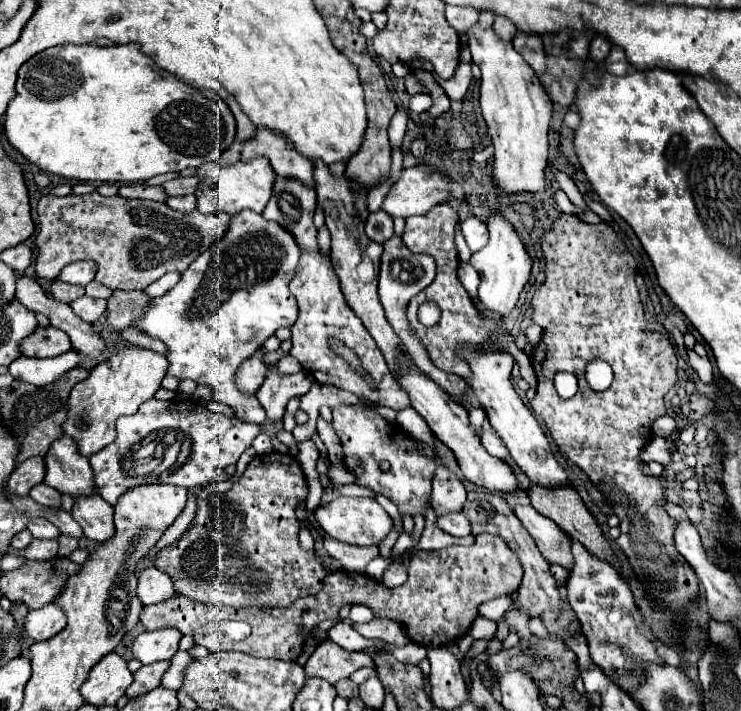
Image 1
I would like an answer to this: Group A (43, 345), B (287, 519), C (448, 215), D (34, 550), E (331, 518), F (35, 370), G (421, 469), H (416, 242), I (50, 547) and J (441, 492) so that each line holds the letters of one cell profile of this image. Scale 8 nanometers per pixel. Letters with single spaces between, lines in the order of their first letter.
A
B
C H
D I
E
F
G
J

